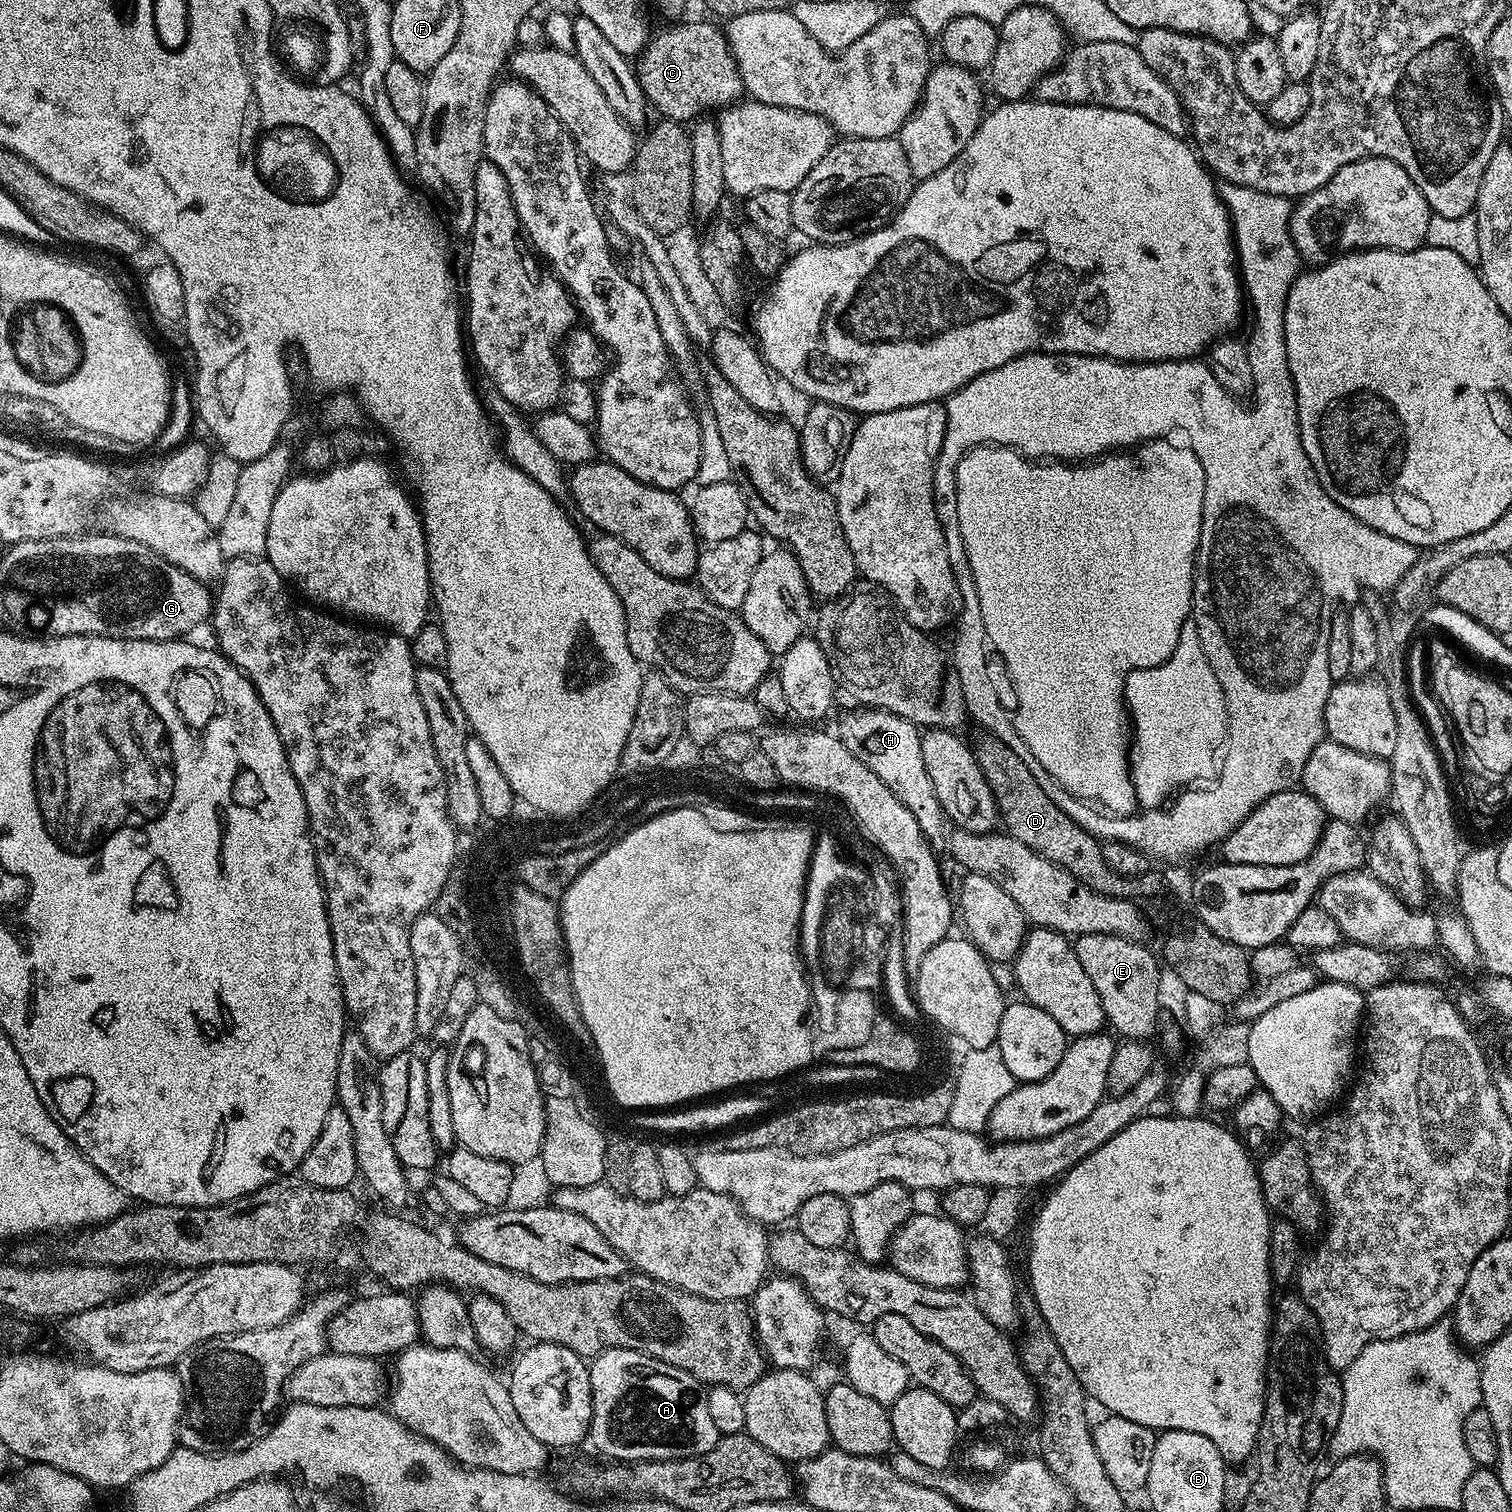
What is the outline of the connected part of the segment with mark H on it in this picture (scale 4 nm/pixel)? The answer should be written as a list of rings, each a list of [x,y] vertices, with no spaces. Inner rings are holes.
[[[868,708],[852,712],[844,720],[844,729],[838,732],[840,740],[886,786],[890,786],[890,794],[914,814],[914,819],[933,848],[940,850],[950,839],[950,821],[945,816],[938,802],[938,794],[934,794],[934,782],[930,782],[930,774],[926,774],[926,762],[922,758],[922,732],[915,724],[898,714],[884,712],[880,708]]]

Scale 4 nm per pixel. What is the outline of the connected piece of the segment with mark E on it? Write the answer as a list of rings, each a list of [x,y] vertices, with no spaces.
[[[1086,934],[1075,937],[1074,940],[1078,962],[1082,962],[1082,970],[1086,970],[1090,982],[1094,982],[1094,990],[1098,990],[1107,1027],[1112,1027],[1111,1031],[1124,1040],[1148,1042],[1158,1032],[1156,1019],[1160,1016],[1162,964],[1157,953],[1155,956],[1142,945],[1143,943],[1130,940],[1126,936],[1110,934]]]

